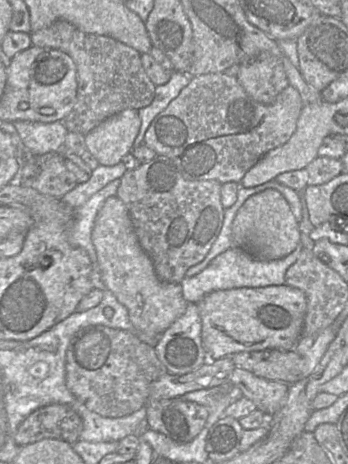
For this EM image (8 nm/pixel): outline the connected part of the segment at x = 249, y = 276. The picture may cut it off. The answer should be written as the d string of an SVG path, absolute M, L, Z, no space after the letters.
M303 191L298 193L300 193L302 213L302 218L299 223L300 240L296 248L290 254L276 260L261 261L252 257L241 248L232 247L216 256L204 270L195 276L183 278L180 284L184 299L188 303L197 303L207 294L217 290L285 284L285 274L287 269L298 259L303 248L312 250L315 244L315 242L310 238L310 233L315 226L313 226L309 220L309 213Z

